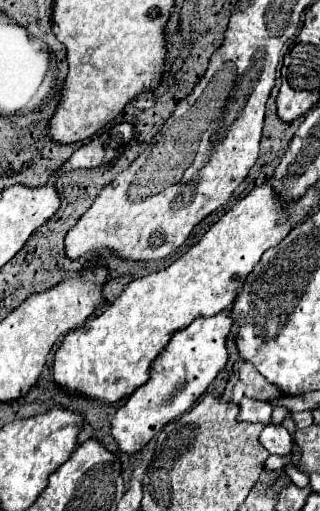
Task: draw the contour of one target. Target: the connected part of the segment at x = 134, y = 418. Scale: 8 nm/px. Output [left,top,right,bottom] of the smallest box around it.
[111,312,231,454]

